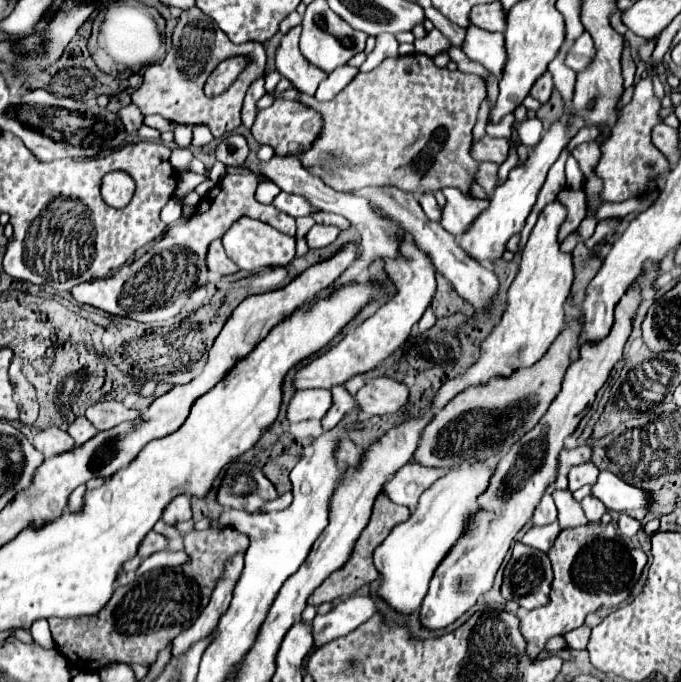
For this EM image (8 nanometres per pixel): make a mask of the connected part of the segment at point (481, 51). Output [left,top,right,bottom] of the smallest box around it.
[461,26,507,78]

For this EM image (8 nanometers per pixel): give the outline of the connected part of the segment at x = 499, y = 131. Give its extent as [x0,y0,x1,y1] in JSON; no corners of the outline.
[487,114,515,138]

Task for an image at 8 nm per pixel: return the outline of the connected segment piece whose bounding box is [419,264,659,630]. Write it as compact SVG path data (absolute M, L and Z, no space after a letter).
M649 264L647 272L617 304L615 324L607 340L603 340L603 344L597 344L597 348L583 348L583 352L579 352L579 360L573 360L571 366L567 368L567 374L561 384L561 392L555 396L545 416L539 420L539 424L533 430L529 430L519 442L515 442L509 448L509 452L497 462L495 476L491 478L491 488L487 488L483 500L479 500L479 504L483 504L483 516L479 516L475 524L471 524L471 532L467 532L467 536L463 536L463 540L455 544L451 556L447 556L447 560L439 564L435 576L429 582L429 592L419 612L423 628L427 630L447 628L457 618L461 618L471 606L475 606L481 594L491 590L493 578L515 534L529 522L545 488L553 484L557 478L559 452L563 450L563 440L575 432L577 424L593 404L599 388L607 382L613 364L621 360L623 346L631 334L631 318L635 316L635 310L641 302L641 290L645 286L653 286L657 274L659 270Z

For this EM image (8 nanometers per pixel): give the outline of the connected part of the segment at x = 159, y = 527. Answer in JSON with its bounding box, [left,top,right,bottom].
[153,519,184,551]

